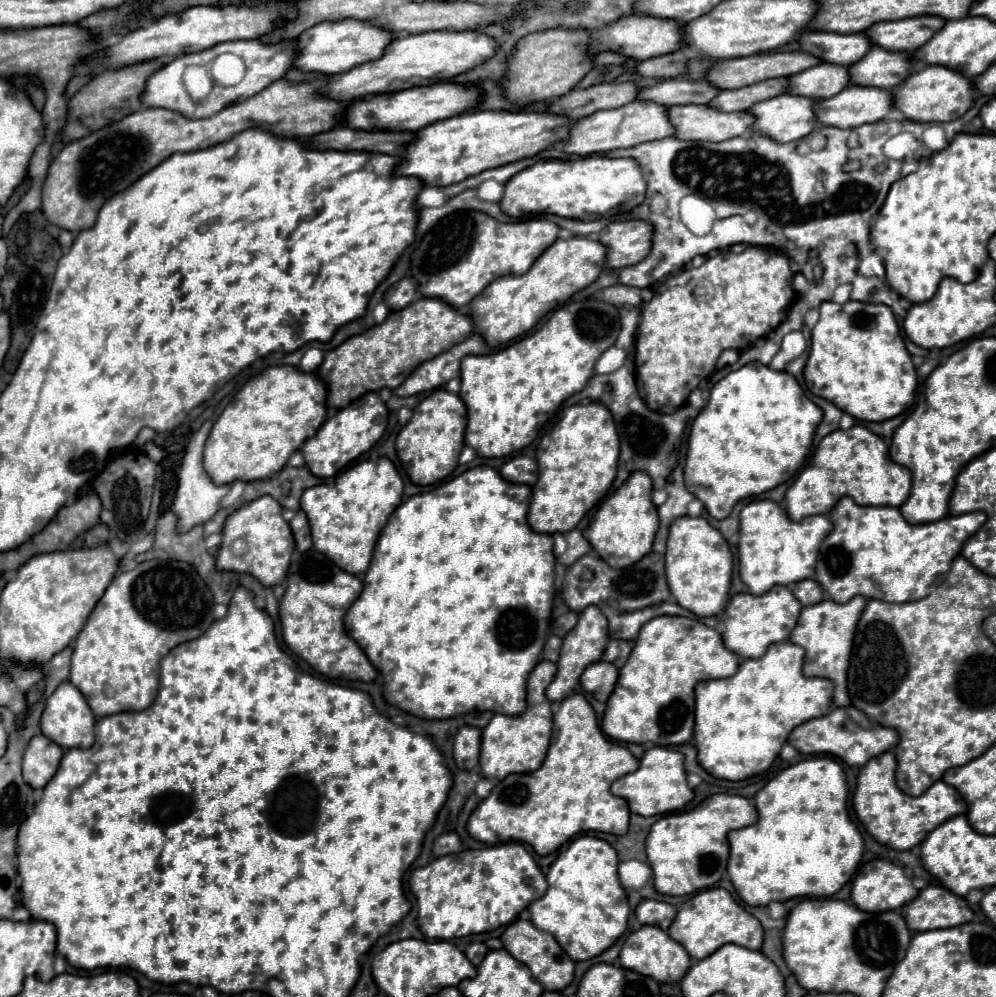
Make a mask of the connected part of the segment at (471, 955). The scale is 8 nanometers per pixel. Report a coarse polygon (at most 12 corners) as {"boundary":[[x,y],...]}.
{"boundary":[[484,942],[466,948],[466,956],[474,966],[484,960],[488,948]]}

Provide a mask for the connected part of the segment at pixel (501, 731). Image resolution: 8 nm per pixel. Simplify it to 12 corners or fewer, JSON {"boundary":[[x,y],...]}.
{"boundary":[[538,662],[528,708],[482,730],[482,776],[534,772],[546,758],[556,664]]}

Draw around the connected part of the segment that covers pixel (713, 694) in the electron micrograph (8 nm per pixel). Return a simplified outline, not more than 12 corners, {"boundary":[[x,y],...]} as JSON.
{"boundary":[[772,644],[696,684],[698,764],[766,772],[788,734],[826,716],[832,680]]}

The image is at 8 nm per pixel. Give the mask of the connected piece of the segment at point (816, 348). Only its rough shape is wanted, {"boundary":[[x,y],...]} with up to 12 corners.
{"boundary":[[822,302],[804,380],[856,420],[918,386],[892,310]]}

